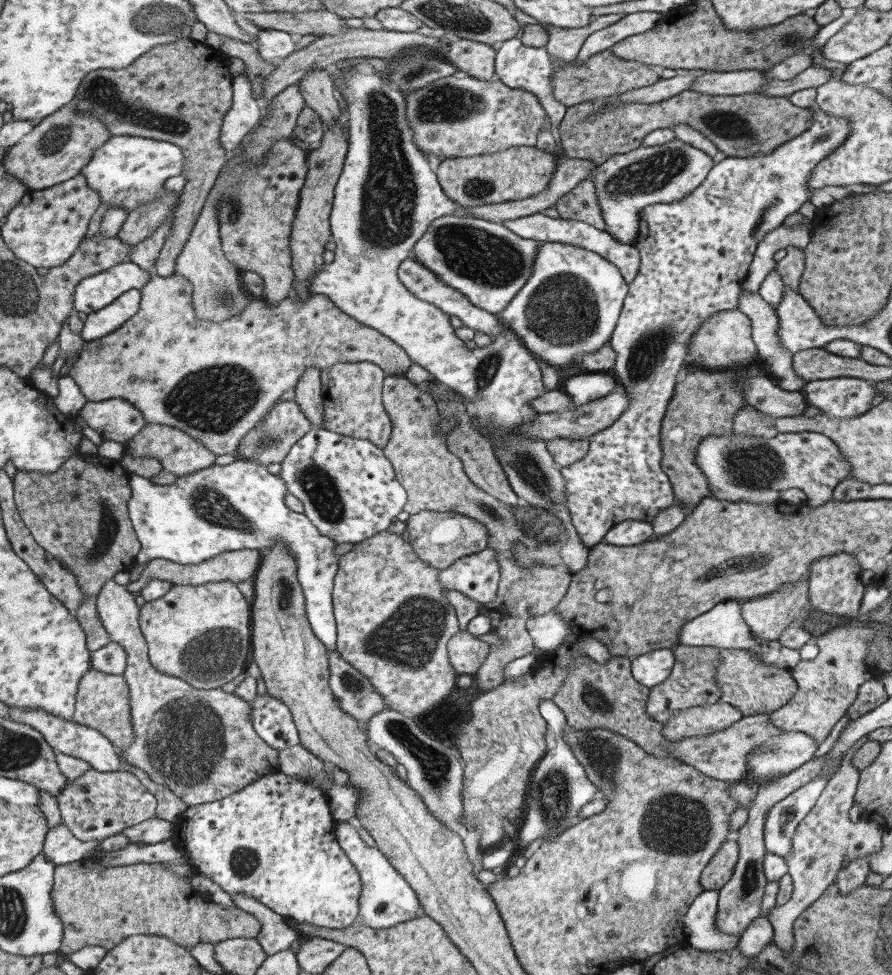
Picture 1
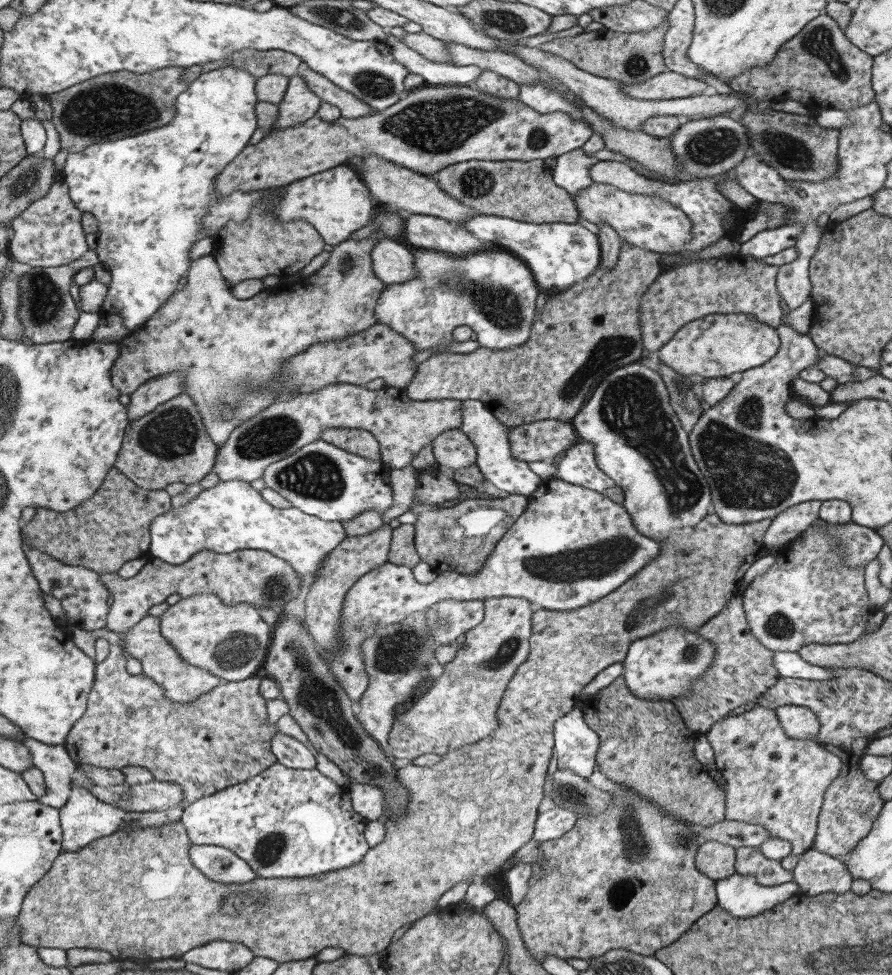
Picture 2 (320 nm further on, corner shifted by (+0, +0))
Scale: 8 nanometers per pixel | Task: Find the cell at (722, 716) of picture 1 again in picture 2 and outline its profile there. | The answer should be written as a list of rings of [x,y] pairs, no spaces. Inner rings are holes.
[[[751,708],[743,714],[722,717],[704,735],[712,747],[715,769],[725,782],[724,819],[762,826],[771,837],[788,840],[793,855],[811,849],[823,793],[839,774],[841,761],[815,741],[789,738],[769,708]]]

